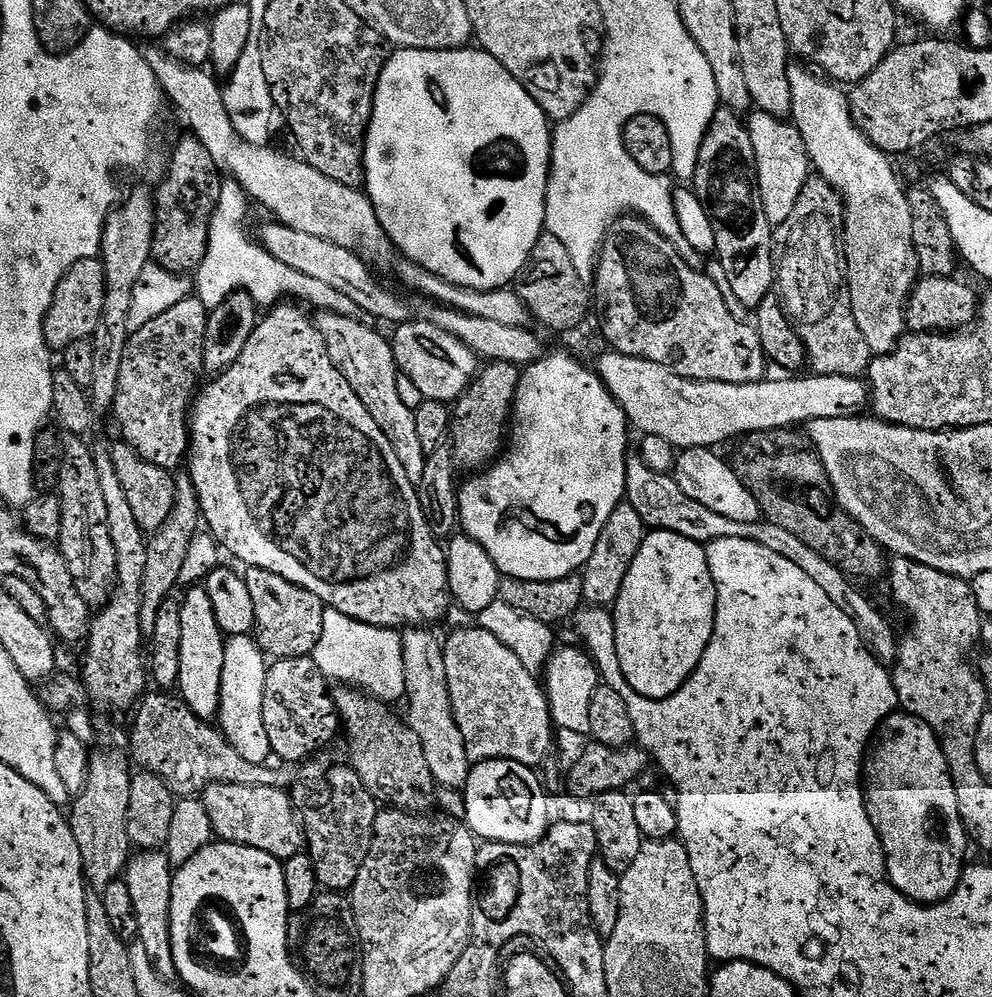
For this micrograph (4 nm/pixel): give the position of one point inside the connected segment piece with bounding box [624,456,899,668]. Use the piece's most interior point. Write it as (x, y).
(660, 502)

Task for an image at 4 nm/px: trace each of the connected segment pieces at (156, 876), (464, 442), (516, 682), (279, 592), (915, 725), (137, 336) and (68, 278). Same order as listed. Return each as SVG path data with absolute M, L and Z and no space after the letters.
M140 850L128 861L122 879L130 888L131 901L134 902L138 930L135 939L146 946L150 954L152 968L159 976L172 978L176 976L174 950L170 942L170 898L172 897L172 877L174 869L168 861L164 850Z
M493 360L485 363L468 385L467 392L463 392L460 399L455 401L452 408L450 447L452 461L461 473L479 473L501 455L506 444L506 429L512 418L512 406L516 403L521 375L521 369L510 362Z
M479 626L471 627L460 628L449 640L445 639L443 641L444 657L446 658L446 682L450 686L450 702L454 706L454 716L462 730L462 738L466 742L466 754L473 765L485 762L511 762L514 764L525 764L527 768L535 769L549 759L550 753L554 748L552 711L548 709L548 698L545 689L542 687L541 681L540 684L536 681L539 679L534 673L526 670L526 666L522 666L522 662L518 662L518 657L514 654L514 650L510 650L510 646L502 646L502 642L498 642L498 638L494 638L494 634L490 634L490 630L482 630Z
M248 568L243 577L250 590L250 598L254 601L254 639L265 657L285 660L311 656L318 646L318 640L322 638L326 607L323 602L314 594L310 594L310 590L294 582L286 582L286 578L278 574L270 574L270 570Z
M889 716L867 753L862 783L866 789L868 817L878 834L880 845L884 847L884 871L888 873L888 881L907 900L913 900L916 904L939 904L947 900L964 873L965 865L960 864L960 859L964 851L970 848L970 841L958 810L958 794L950 766L946 762L946 754L942 754L942 746L934 730L930 730L930 726L926 726L926 722L917 716Z
M195 298L178 302L178 306L170 306L166 314L158 314L154 322L146 322L146 326L131 333L122 354L122 371L118 374L118 394L114 405L116 424L124 435L121 436L123 443L130 445L143 460L159 468L176 470L183 460L185 463L190 452L190 409L201 383L200 376L205 375L202 342L206 342L209 311Z
M86 258L74 262L74 266L70 266L70 270L66 270L58 282L58 290L54 290L54 302L50 302L50 310L44 319L44 337L53 353L63 353L64 348L74 342L92 340L100 325L105 302L106 274L103 260Z

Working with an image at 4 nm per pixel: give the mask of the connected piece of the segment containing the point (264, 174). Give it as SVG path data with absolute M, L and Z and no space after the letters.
M160 46L145 47L143 53L150 70L156 75L163 95L167 99L169 96L176 103L181 118L192 127L189 128L191 135L198 137L202 146L210 150L210 158L214 158L221 170L232 175L229 177L240 185L249 201L256 203L257 200L266 211L276 215L273 217L279 223L290 226L290 230L299 230L314 238L322 238L325 242L334 242L334 246L360 253L374 264L392 264L397 260L397 278L435 303L457 308L459 312L465 312L474 318L491 318L505 326L529 327L528 307L511 287L496 288L493 292L475 292L430 274L430 270L418 266L412 260L398 259L391 238L386 230L382 230L382 222L378 222L372 201L361 189L342 186L342 182L326 178L326 174L314 170L314 166L310 166L303 158L287 156L284 152L275 152L272 146L251 144L243 140L236 133L236 127L224 105L221 85L216 85L217 77L211 71L185 64L183 60L175 60Z

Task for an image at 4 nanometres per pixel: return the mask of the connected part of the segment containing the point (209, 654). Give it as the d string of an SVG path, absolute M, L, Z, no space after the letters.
M207 587L192 588L180 600L182 610L182 674L178 685L181 700L198 714L198 718L212 722L219 717L222 698L222 670L226 637L214 618Z

